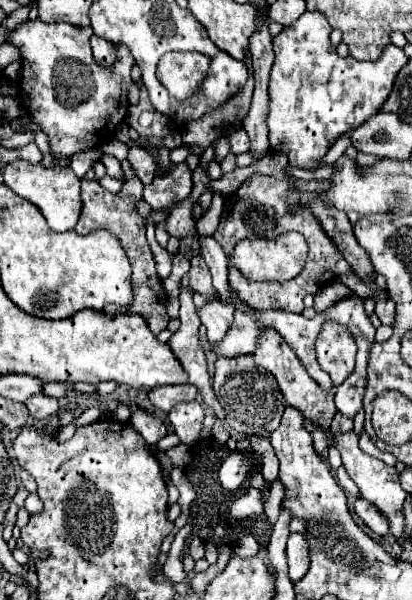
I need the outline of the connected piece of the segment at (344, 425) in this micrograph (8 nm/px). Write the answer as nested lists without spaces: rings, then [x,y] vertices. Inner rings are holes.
[[[339,412],[335,414],[335,418],[333,418],[333,422],[331,422],[331,430],[333,432],[351,432],[354,428],[354,422],[353,419],[341,416]]]

